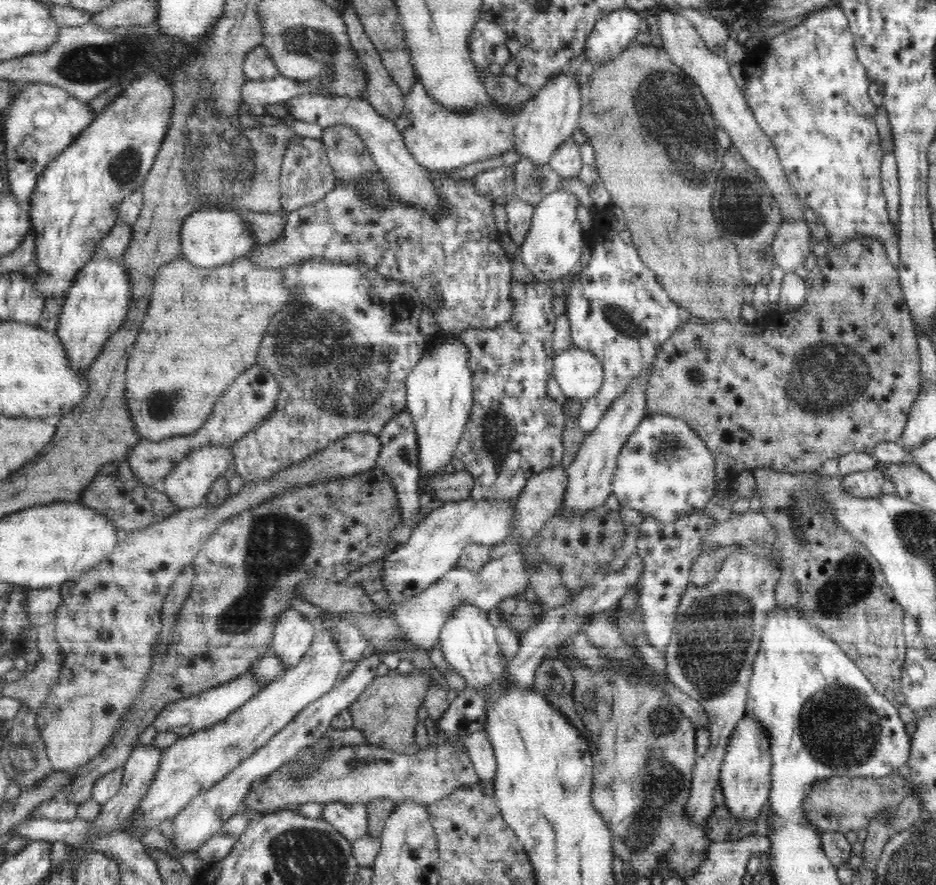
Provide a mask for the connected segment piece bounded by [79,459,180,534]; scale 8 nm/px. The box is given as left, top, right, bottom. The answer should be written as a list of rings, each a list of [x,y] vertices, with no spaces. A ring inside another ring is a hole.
[[[126,459],[101,466],[91,483],[85,488],[79,502],[86,508],[103,514],[116,525],[118,531],[124,534],[158,524],[180,511],[180,508],[172,504],[165,492],[160,492],[151,486],[144,486],[136,480]]]

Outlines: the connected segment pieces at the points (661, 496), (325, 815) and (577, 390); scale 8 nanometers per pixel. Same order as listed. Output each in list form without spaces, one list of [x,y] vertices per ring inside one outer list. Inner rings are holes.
[[[648,414],[628,436],[612,478],[613,494],[622,507],[662,523],[702,511],[717,484],[715,460],[707,444],[684,419],[661,414]]]
[[[327,803],[319,807],[316,815],[332,824],[351,842],[367,834],[368,815],[364,804]]]
[[[570,346],[556,352],[552,360],[552,376],[556,378],[566,398],[586,400],[596,396],[604,382],[600,359],[590,351]]]

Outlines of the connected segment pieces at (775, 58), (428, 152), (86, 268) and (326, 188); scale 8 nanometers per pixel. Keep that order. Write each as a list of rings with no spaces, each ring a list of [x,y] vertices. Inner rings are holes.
[[[830,3],[830,6],[821,7],[820,11],[809,15],[799,25],[773,37],[772,40],[748,52],[746,62],[742,63],[741,68],[743,78],[740,81],[740,87],[747,100],[748,107],[752,110],[760,129],[770,137],[774,148],[777,150],[777,155],[783,166],[784,175],[788,178],[792,192],[798,196],[804,206],[812,208],[821,218],[822,222],[824,222],[827,232],[826,248],[830,250],[860,235],[872,237],[873,239],[880,240],[880,243],[886,249],[888,260],[898,266],[900,264],[898,226],[895,226],[889,219],[886,195],[884,195],[882,187],[881,162],[886,152],[882,150],[877,127],[874,123],[877,107],[869,97],[871,81],[869,80],[867,71],[864,70],[864,66],[860,64],[860,60],[858,59],[857,51],[855,50],[855,37],[852,36],[851,28],[849,27],[844,11],[838,5],[834,6],[833,3]]]
[[[417,76],[412,91],[404,95],[402,117],[406,118],[406,126],[400,130],[405,147],[422,168],[431,172],[451,172],[515,148],[517,112],[500,109],[491,102],[490,105],[477,105],[472,113],[450,113],[442,105],[434,103],[427,92]]]
[[[109,256],[102,258],[93,258],[80,269],[75,276],[71,287],[67,290],[66,295],[60,299],[62,303],[62,312],[56,336],[59,336],[63,349],[67,352],[67,357],[71,367],[77,372],[84,372],[90,368],[96,356],[102,352],[106,341],[116,332],[128,318],[127,312],[131,306],[131,284],[128,280],[127,272],[123,269],[123,257],[116,256],[111,260]]]
[[[294,134],[294,138],[290,140],[286,154],[282,158],[279,182],[281,208],[285,210],[286,214],[322,200],[335,188],[336,172],[333,171],[325,144],[320,138],[298,137]]]

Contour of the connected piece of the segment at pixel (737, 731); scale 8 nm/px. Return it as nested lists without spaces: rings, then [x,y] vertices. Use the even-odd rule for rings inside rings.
[[[746,715],[736,724],[720,768],[720,787],[726,808],[736,819],[748,820],[761,816],[761,809],[769,800],[771,788],[772,753],[770,737],[762,723]]]

